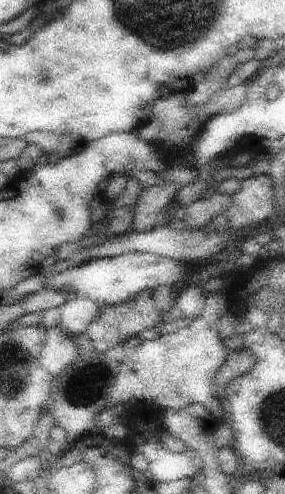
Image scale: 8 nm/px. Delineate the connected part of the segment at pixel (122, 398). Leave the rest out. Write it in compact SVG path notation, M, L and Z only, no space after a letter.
M210 292L210 296L206 296L206 300L202 314L188 327L164 336L157 333L155 337L141 335L130 338L126 342L125 356L120 363L114 386L108 396L110 398L108 404L116 406L128 403L130 406L156 407L160 411L182 410L193 404L201 404L208 408L216 419L225 420L225 401L217 392L215 380L229 353L228 348L222 343L223 339L220 338L217 328L221 315L227 312L226 296L220 292Z

